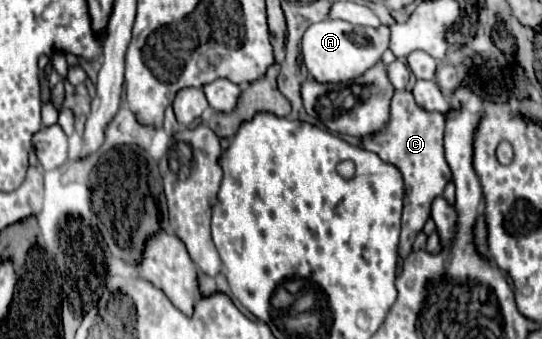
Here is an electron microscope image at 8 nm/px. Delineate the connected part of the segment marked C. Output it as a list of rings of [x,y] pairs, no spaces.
[[[396,91],[392,97],[390,121],[386,127],[372,137],[364,137],[364,149],[374,151],[380,159],[396,165],[404,177],[404,213],[402,213],[402,233],[400,233],[400,257],[404,259],[412,251],[412,243],[418,231],[422,231],[426,219],[430,217],[430,205],[434,197],[442,195],[446,183],[452,181],[452,171],[444,157],[442,145],[444,115],[428,113],[416,105],[412,93]]]

